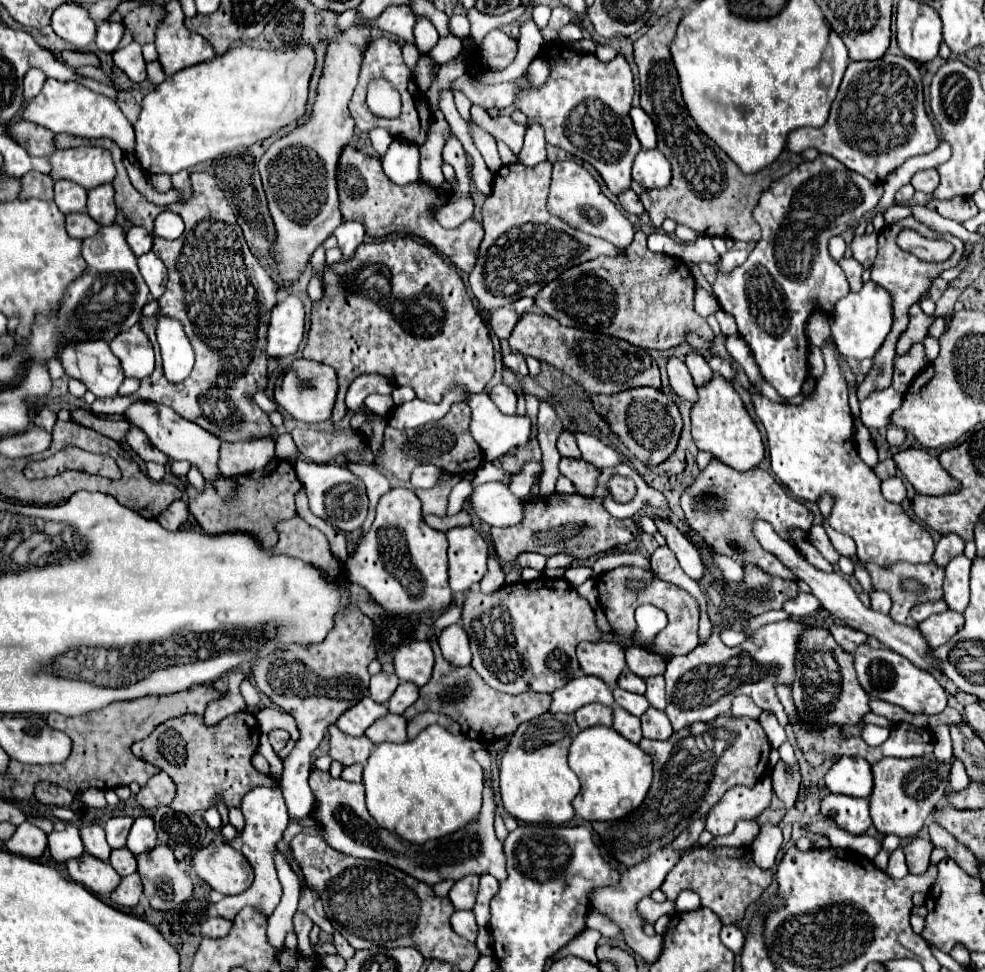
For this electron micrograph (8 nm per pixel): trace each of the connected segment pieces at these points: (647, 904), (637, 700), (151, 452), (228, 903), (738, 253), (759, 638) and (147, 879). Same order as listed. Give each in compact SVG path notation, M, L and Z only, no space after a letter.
M644 898L644 900L638 904L638 912L640 912L650 924L654 924L660 916L664 916L664 914L674 914L676 908L674 908L672 902L662 902L662 904L658 904L658 902L652 902L650 898Z
M618 686L614 688L614 700L616 700L618 706L622 706L624 710L628 710L628 712L634 714L634 716L642 716L642 714L646 712L646 708L650 706L648 700L646 700L646 696L626 692L626 690L618 688Z
M130 426L128 434L126 434L126 442L130 444L130 448L144 460L144 462L160 462L160 464L168 464L168 458L150 444L148 436L138 428L138 426Z
M266 734L260 736L258 752L270 762L270 774L268 776L272 776L274 786L258 786L258 788L250 790L244 796L242 806L240 806L240 810L242 810L242 814L246 818L246 826L244 826L244 830L240 834L240 838L242 838L242 854L250 862L256 878L254 878L252 886L246 892L236 894L236 896L224 896L216 904L218 916L222 916L222 918L226 918L230 922L234 922L234 916L244 906L250 906L250 908L258 910L260 914L264 914L268 918L274 912L274 908L278 906L280 898L282 898L282 886L280 886L280 880L278 880L278 874L276 874L276 866L274 866L276 842L282 838L282 832L288 826L288 808L286 808L286 802L284 802L284 796L282 796L282 786L280 786L280 780L282 780L282 760L278 758L278 754L272 752Z
M732 250L732 252L726 252L722 258L720 258L720 262L718 262L718 266L720 266L720 270L734 270L734 268L738 268L744 260L748 258L748 250Z
M784 620L760 626L754 632L754 640L744 640L736 648L724 646L720 640L722 628L712 628L712 636L706 644L700 644L692 652L684 656L674 656L666 664L666 716L670 718L674 730L682 730L694 722L708 722L716 716L730 712L730 704L738 694L750 696L762 710L776 714L782 726L788 724L786 712L782 712L782 704L774 696L774 684L778 680L786 680L792 684L794 678L794 656L798 636L802 634L804 622Z
M156 846L138 856L144 896L154 910L170 910L192 896L192 880L178 868L172 848Z

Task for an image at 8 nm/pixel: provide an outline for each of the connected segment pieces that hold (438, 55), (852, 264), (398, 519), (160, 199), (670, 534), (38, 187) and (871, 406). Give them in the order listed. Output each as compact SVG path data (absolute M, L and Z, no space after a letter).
M446 36L446 38L440 38L436 48L430 50L430 54L440 62L440 64L446 64L448 60L456 58L458 52L462 52L462 40L456 38L456 36Z
M842 258L840 260L840 266L842 266L842 270L846 272L846 278L848 278L848 282L850 282L850 288L852 290L860 290L862 288L862 266L854 260L854 258Z
M394 488L388 490L376 508L376 520L366 534L364 542L358 546L356 554L346 560L346 572L350 572L348 580L354 584L364 586L376 602L390 614L390 616L408 616L408 614L434 614L444 612L452 604L452 592L448 586L448 558L446 558L446 536L442 532L432 530L420 512L420 498L408 488Z
M132 152L124 154L124 168L126 168L128 178L130 178L130 182L134 184L134 188L136 188L148 202L152 202L152 204L156 204L156 206L168 206L168 204L176 202L178 194L176 194L174 190L170 190L170 192L166 192L166 194L160 194L160 192L154 190L154 186L146 180L144 172L138 168L136 158L134 158Z
M660 516L654 518L654 522L658 524L658 532L666 538L668 548L676 554L682 570L696 582L700 582L704 578L704 564L698 556L698 550L694 548L694 544L690 544L684 534L668 520L662 520Z
M28 172L26 178L22 178L22 190L18 194L18 200L30 200L30 198L52 200L52 188L54 180L50 176L44 176L40 172Z
M884 388L872 392L864 402L860 402L862 422L866 428L884 428L888 426L888 416L900 408L902 394L894 388Z

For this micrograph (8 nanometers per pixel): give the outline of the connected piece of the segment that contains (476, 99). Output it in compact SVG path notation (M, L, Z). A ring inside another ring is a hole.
M466 74L462 78L458 78L452 88L462 90L472 100L472 104L478 104L482 108L490 108L490 106L508 108L508 106L512 106L516 102L518 92L522 90L514 80L486 86L484 82L470 80L470 76L466 76Z

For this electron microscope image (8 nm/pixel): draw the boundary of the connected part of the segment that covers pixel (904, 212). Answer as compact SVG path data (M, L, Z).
M894 204L894 206L890 206L890 208L884 212L884 218L886 218L888 224L892 224L894 220L902 220L902 218L906 218L906 216L910 216L910 214L912 214L912 208L910 208L908 204Z

